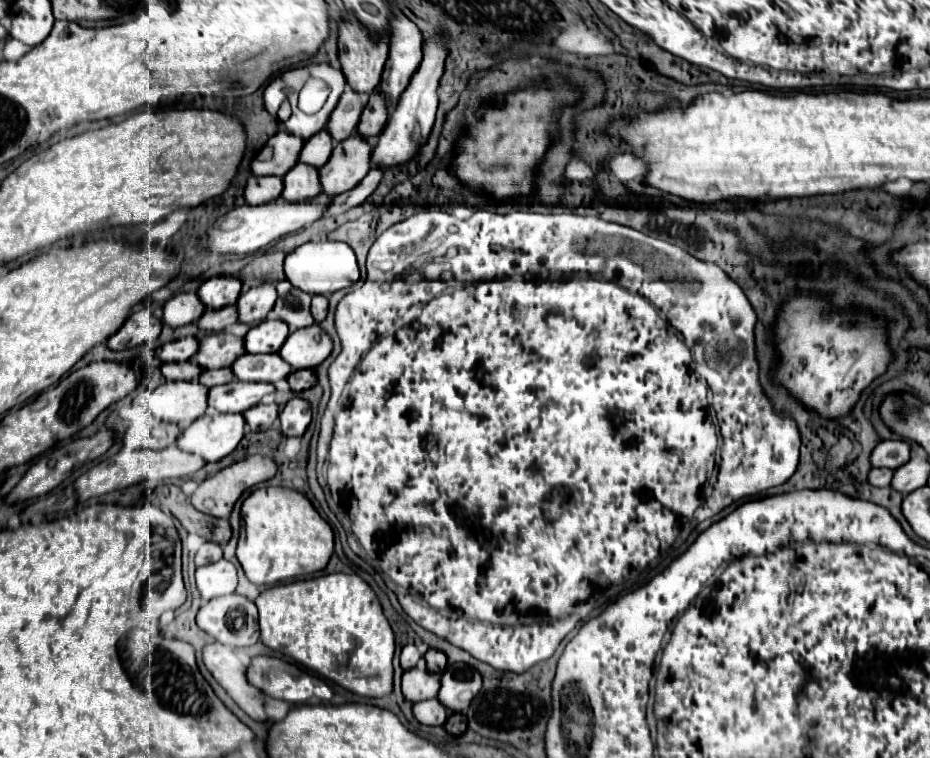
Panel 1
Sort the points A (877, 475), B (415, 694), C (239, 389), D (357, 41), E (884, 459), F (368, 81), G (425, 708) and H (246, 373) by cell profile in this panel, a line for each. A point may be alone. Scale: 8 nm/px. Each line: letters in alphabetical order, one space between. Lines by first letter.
A
B
C
D F
E
G
H

